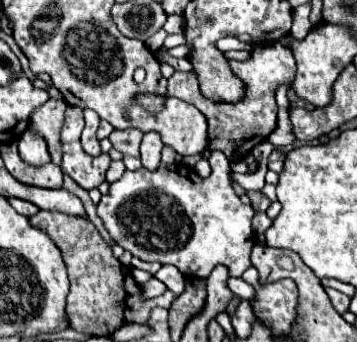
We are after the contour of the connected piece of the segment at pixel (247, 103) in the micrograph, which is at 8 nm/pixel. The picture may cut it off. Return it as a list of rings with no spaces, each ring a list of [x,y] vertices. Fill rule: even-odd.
[[[270,42],[270,44],[256,44],[250,60],[246,60],[246,62],[230,60],[230,66],[232,66],[234,74],[240,76],[246,84],[246,96],[236,104],[212,102],[212,100],[204,98],[200,94],[198,78],[194,72],[174,72],[168,78],[168,92],[170,92],[170,96],[176,96],[180,100],[194,104],[206,116],[206,120],[208,120],[208,148],[204,150],[204,156],[208,158],[210,150],[218,148],[228,156],[230,162],[236,162],[236,160],[242,160],[242,156],[248,150],[252,150],[258,142],[266,140],[268,134],[274,130],[276,112],[278,112],[274,96],[282,84],[294,82],[296,62],[294,62],[290,48],[282,46],[280,42]]]

